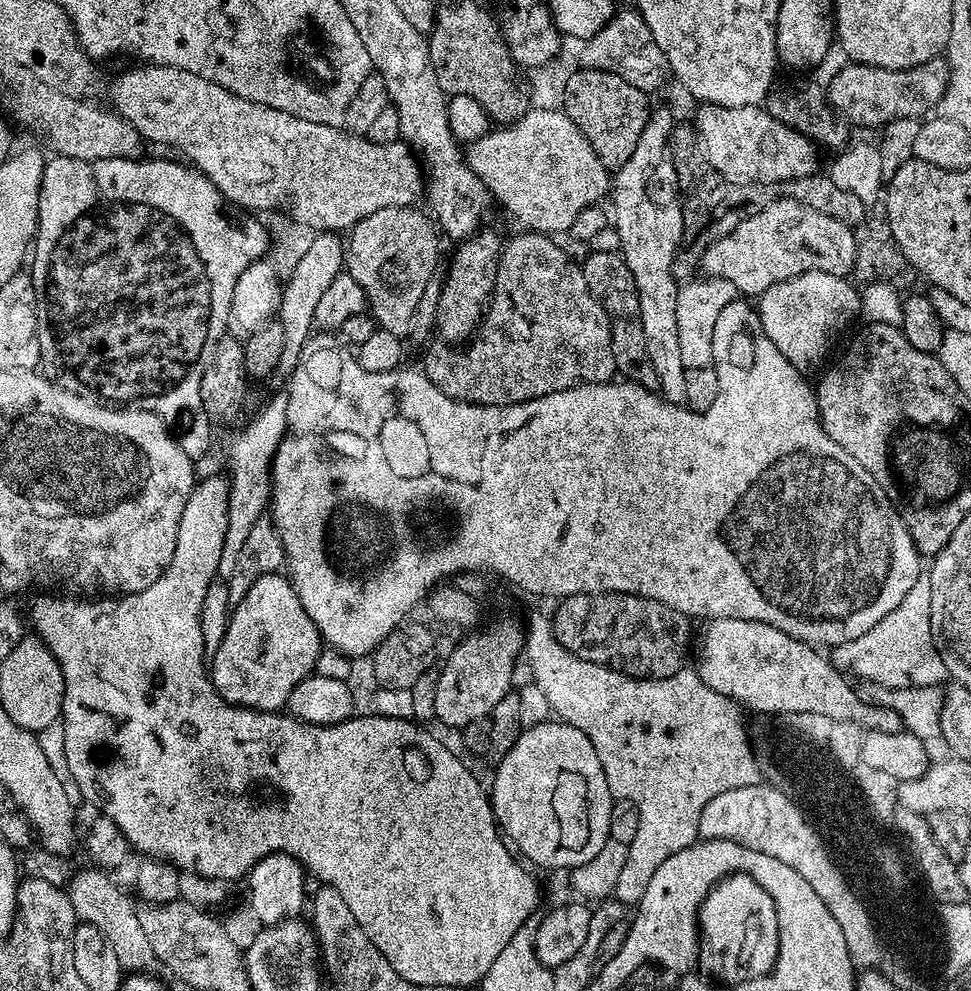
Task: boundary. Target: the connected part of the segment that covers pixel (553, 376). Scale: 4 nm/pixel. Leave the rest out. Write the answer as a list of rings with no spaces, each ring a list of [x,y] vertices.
[[[520,230],[500,249],[496,285],[478,331],[467,346],[435,342],[424,352],[422,371],[446,394],[467,404],[506,406],[537,400],[580,384],[606,384],[617,375],[612,327],[606,310],[586,286],[584,269],[555,244],[551,235]]]

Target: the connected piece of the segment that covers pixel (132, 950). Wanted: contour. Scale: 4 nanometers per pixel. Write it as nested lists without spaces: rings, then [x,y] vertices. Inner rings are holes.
[[[89,869],[78,873],[66,888],[77,921],[101,930],[110,946],[113,946],[118,964],[125,972],[152,974],[160,970],[162,965],[151,949],[150,940],[143,933],[142,924],[138,920],[137,905],[134,906],[129,896],[107,877],[109,875],[105,871]]]

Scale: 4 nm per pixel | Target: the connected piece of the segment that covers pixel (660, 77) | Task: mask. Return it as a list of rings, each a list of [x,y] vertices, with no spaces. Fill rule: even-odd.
[[[629,10],[624,16],[624,24],[613,22],[607,24],[602,31],[583,41],[579,63],[586,68],[606,70],[610,74],[618,74],[618,78],[626,78],[634,86],[645,90],[660,88],[670,80],[666,54],[662,54],[662,46],[654,42],[654,34],[650,34],[650,26],[640,17],[639,12]]]

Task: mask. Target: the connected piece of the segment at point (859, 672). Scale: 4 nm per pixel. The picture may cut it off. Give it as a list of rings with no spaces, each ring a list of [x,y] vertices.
[[[928,579],[916,580],[910,594],[906,594],[899,606],[886,614],[886,618],[882,618],[874,630],[866,630],[866,634],[862,634],[862,638],[854,638],[854,642],[835,645],[831,649],[830,659],[839,672],[873,680],[889,690],[943,685],[948,671],[932,640]]]

